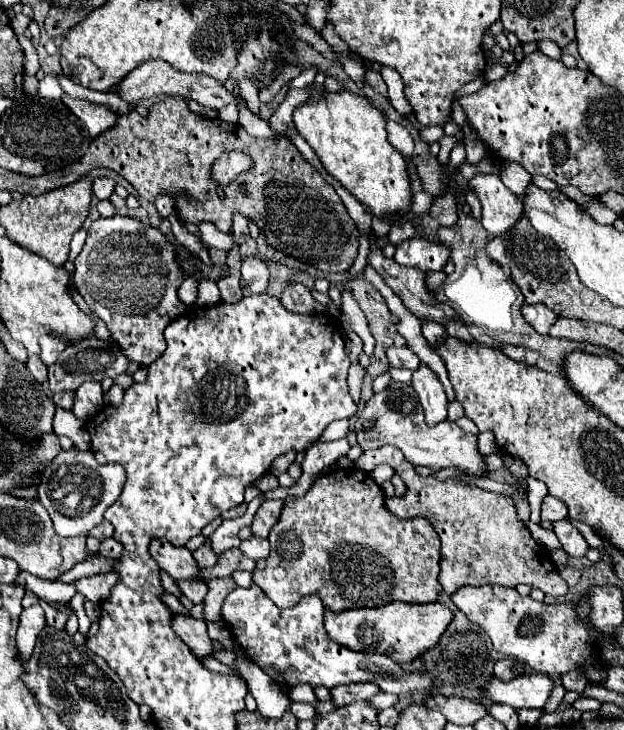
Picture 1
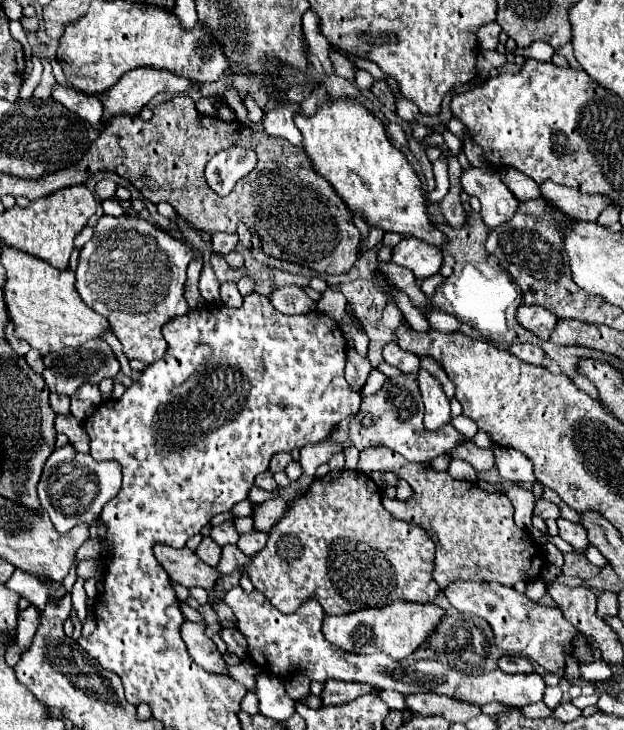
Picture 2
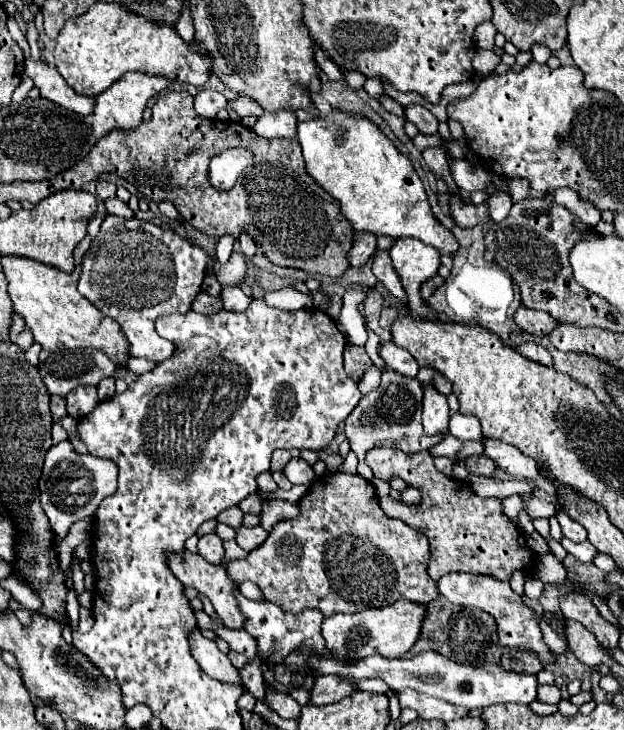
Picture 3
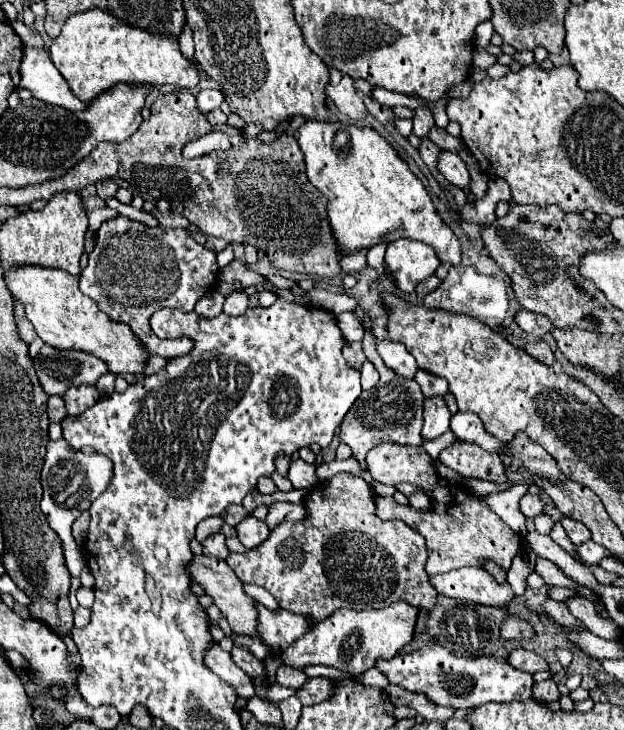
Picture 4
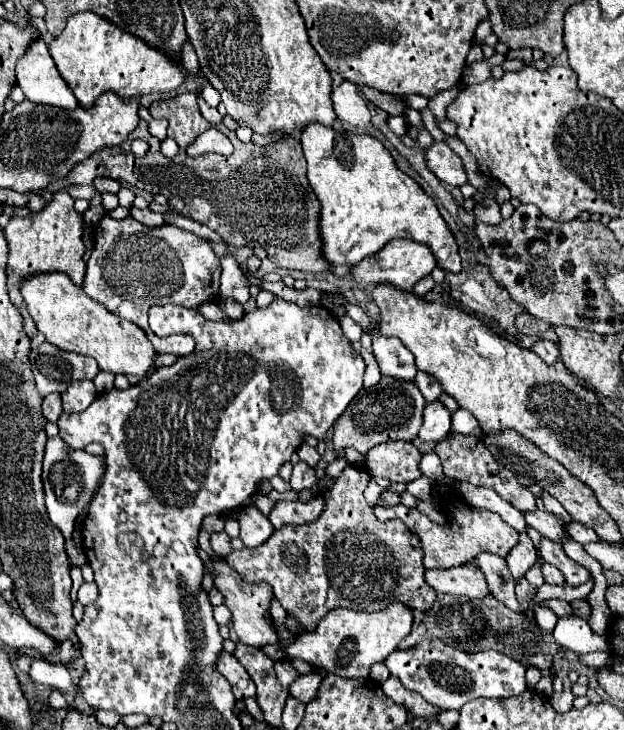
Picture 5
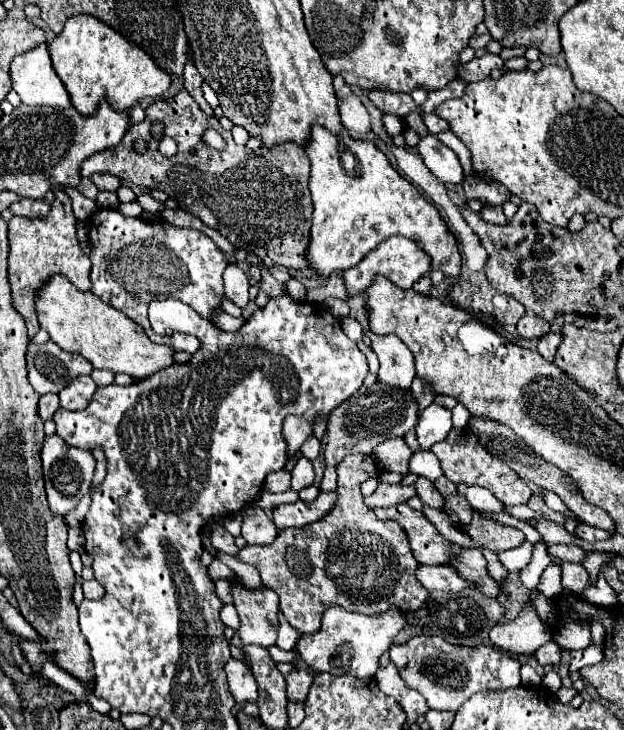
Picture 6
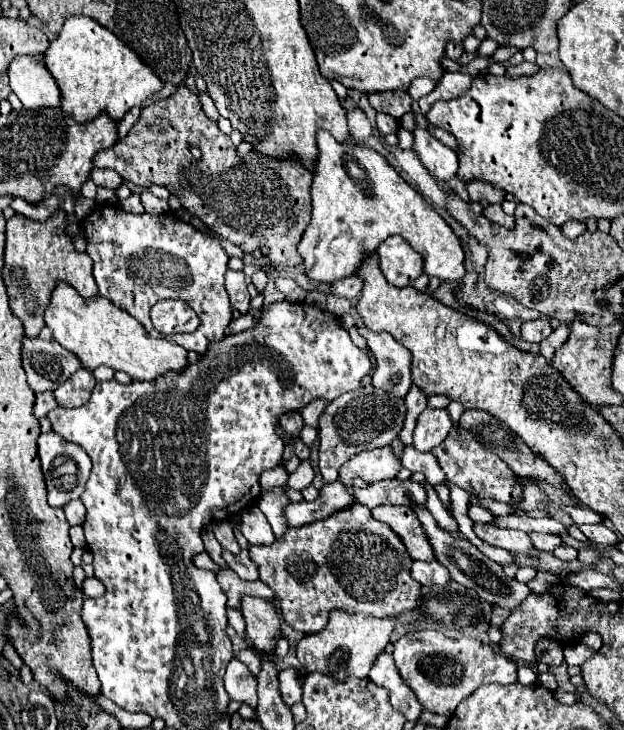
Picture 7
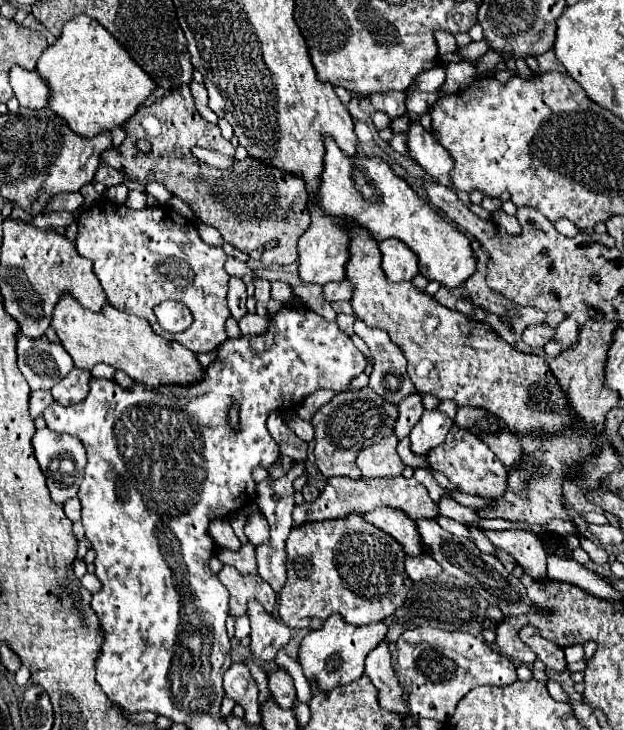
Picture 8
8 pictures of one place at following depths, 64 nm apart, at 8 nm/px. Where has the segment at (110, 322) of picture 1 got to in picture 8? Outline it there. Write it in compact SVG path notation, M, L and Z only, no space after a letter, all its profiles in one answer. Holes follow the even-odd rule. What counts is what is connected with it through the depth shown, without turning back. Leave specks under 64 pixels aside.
M98 202L90 206L86 212L80 214L78 218L78 242L76 250L80 256L90 258L94 262L94 274L100 280L108 302L114 308L120 308L122 312L134 314L142 320L148 320L150 326L154 328L156 334L178 342L192 350L194 354L198 352L212 352L216 344L222 344L226 340L226 320L230 318L230 308L226 304L226 292L228 292L228 274L224 270L226 254L220 246L210 246L206 244L200 236L196 226L174 212L168 206L158 206L158 208L144 208L144 210L130 210L122 204L112 204L112 202ZM162 300L178 300L184 302L190 312L194 314L194 324L188 330L170 334L158 328L156 316L152 308L160 304Z

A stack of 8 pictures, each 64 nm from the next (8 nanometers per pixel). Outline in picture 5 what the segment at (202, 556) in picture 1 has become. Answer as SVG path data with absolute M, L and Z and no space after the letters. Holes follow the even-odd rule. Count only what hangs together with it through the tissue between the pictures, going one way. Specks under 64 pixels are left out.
M218 532L218 534L212 534L212 538L210 538L210 546L212 546L212 550L218 554L218 556L228 556L230 552L232 552L232 548L230 548L230 538L228 538L228 534L226 532Z

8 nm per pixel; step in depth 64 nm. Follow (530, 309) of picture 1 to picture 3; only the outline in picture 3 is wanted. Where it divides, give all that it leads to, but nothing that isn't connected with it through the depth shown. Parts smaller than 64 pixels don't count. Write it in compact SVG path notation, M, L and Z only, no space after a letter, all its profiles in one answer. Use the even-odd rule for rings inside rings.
M520 306L516 310L514 320L524 332L528 332L532 336L540 336L540 338L548 336L558 324L550 314L540 312L540 310L530 310L530 308L524 308L524 306Z

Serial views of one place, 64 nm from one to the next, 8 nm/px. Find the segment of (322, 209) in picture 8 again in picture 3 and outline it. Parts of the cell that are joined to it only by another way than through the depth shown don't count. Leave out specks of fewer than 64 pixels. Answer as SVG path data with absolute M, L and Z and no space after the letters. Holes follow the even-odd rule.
M334 108L330 114L322 118L298 122L298 142L302 146L306 170L326 192L330 192L334 198L340 200L342 214L352 222L356 232L362 230L362 232L374 232L378 236L386 234L392 238L406 238L406 236L418 238L424 244L434 246L440 254L454 254L458 250L458 242L452 236L452 232L448 232L432 216L424 184L418 178L412 162L406 156L402 156L398 148L386 138L386 134L366 116Z

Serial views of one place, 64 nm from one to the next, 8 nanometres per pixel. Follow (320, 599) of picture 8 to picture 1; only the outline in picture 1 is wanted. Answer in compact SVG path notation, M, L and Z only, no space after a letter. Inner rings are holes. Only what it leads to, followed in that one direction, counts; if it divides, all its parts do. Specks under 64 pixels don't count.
M350 468L350 470L332 470L328 474L324 474L322 478L314 480L310 490L304 494L304 496L298 496L298 498L288 498L284 502L284 508L282 508L282 514L280 514L280 520L278 524L270 530L270 556L262 562L256 564L256 570L252 574L252 580L254 584L260 584L260 588L266 592L266 596L280 608L290 608L294 606L302 596L306 594L316 594L322 598L324 606L334 610L334 612L342 612L342 610L350 610L350 608L372 608L372 606L384 606L384 604L390 604L390 602L410 602L410 604L428 604L428 602L436 602L440 592L442 592L442 586L438 582L438 574L440 574L440 538L438 538L438 532L434 530L434 526L430 524L428 518L412 518L412 520L400 520L396 518L394 514L388 512L386 504L384 504L384 492L382 488L372 480L372 476L364 470L356 470L356 468ZM216 578L210 580L210 590L204 598L204 620L206 622L216 622L220 620L220 606L224 602L224 598L228 596L228 592L236 588L232 578Z

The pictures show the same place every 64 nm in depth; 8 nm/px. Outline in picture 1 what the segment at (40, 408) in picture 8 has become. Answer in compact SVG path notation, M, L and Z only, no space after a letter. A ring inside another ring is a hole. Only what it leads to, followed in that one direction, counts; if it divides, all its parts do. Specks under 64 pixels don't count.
M62 392L62 394L54 394L54 396L52 396L52 400L54 400L54 404L56 404L56 406L70 410L70 408L74 406L74 392Z

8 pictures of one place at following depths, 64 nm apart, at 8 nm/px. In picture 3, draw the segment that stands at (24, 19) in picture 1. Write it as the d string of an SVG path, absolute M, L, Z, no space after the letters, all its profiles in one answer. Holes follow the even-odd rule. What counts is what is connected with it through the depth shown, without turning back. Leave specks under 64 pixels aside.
M9 18L7 21L7 28L12 38L18 43L24 52L24 57L30 57L30 46L28 44L26 36L20 29L17 21L14 18Z

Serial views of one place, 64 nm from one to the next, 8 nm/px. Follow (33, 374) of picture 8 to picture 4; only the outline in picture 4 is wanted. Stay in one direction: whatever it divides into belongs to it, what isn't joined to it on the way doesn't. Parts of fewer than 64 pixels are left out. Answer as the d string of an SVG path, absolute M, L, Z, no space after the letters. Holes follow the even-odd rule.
M46 344L34 358L34 366L44 392L50 396L64 396L64 392L76 384L96 384L98 378L108 372L108 364L94 354L56 350Z

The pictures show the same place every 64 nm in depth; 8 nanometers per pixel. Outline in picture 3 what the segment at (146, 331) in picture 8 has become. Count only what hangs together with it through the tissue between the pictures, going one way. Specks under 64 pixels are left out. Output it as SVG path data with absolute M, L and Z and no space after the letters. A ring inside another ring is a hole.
M4 256L2 266L8 278L12 310L14 314L22 316L26 328L34 336L34 342L38 342L44 350L74 350L90 346L108 352L110 360L114 360L118 368L128 364L126 338L122 336L120 326L108 316L102 316L102 312L98 312L77 290L81 266L77 266L74 272L62 272L54 266L40 264L38 260L22 256Z

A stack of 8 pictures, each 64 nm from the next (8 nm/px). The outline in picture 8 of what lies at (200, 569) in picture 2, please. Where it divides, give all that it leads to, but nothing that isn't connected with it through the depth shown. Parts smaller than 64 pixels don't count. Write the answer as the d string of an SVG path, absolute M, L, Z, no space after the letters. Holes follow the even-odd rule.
M258 600L248 602L250 618L250 650L254 660L274 660L276 652L288 644L290 628L276 620Z

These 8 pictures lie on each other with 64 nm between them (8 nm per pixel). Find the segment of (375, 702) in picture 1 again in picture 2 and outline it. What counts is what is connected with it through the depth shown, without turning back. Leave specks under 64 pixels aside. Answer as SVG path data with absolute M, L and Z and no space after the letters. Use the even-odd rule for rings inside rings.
M380 692L378 694L386 704L388 704L388 708L398 708L398 710L404 710L404 696L402 694L398 694L398 692Z

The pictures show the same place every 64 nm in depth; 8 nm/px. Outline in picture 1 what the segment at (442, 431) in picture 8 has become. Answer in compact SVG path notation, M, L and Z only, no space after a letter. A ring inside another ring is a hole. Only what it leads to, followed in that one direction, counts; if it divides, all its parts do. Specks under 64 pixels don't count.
M420 364L418 370L414 372L412 388L416 390L416 394L420 398L420 404L424 408L426 424L434 426L438 422L442 422L446 418L448 400L446 400L446 394L442 390L442 384L440 384L438 376L426 364Z

